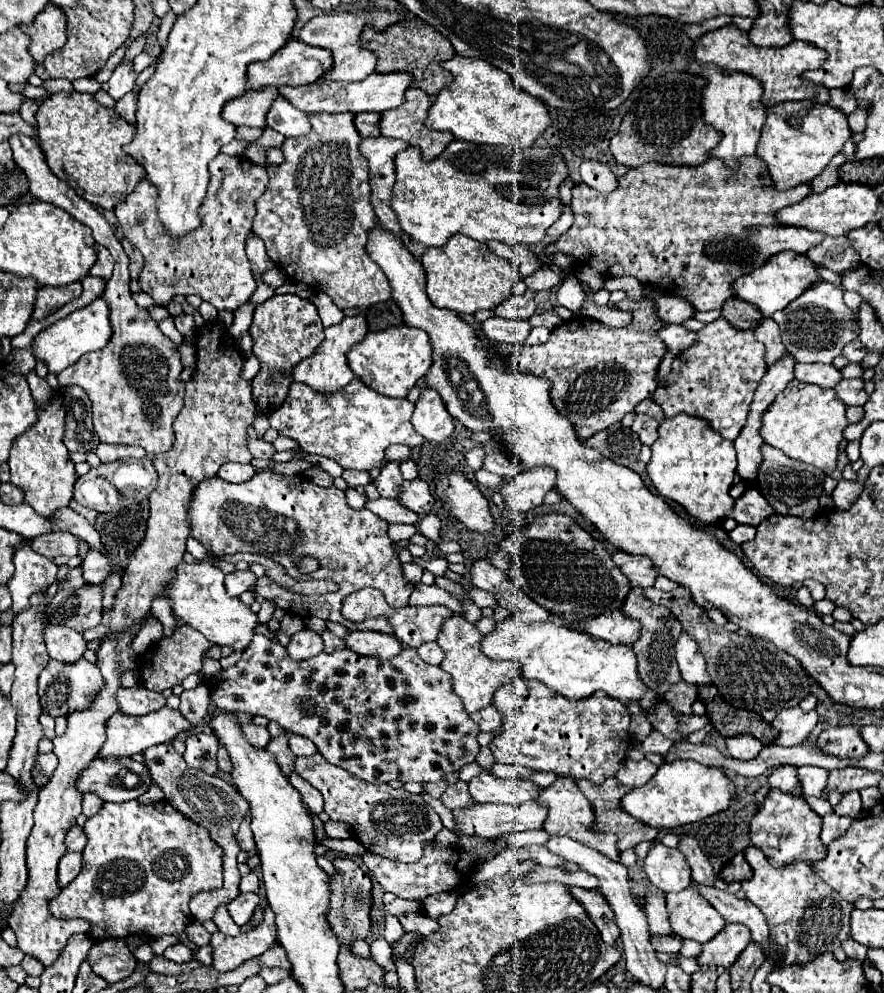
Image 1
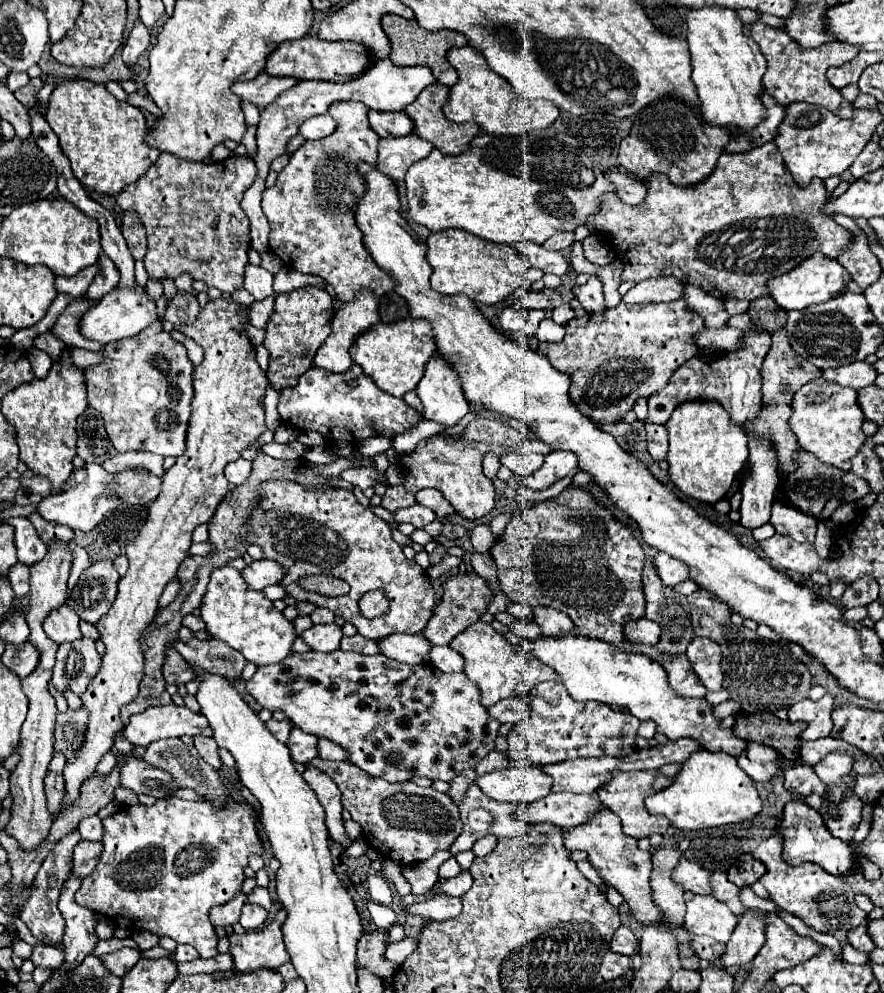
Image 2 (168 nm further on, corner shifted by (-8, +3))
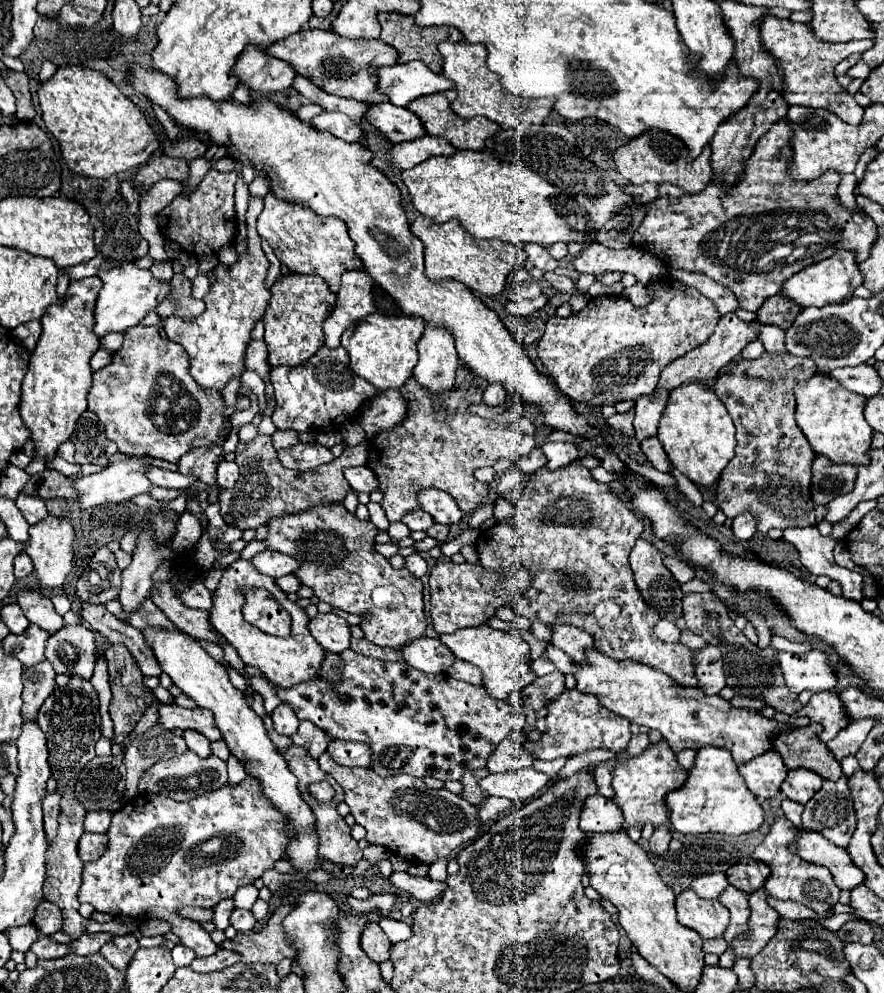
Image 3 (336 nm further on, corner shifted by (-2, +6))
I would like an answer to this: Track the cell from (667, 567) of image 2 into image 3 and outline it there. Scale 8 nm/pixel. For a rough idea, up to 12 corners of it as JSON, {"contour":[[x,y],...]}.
{"contour":[[667,556],[665,566],[679,584],[695,578],[689,562]]}

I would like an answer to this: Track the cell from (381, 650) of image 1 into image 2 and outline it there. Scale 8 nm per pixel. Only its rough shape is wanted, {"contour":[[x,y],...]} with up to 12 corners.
{"contour":[[387,635],[377,641],[389,659],[427,663],[431,643],[423,635]]}

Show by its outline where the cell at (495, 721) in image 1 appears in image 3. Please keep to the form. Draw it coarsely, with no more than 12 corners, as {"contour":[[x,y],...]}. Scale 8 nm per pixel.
{"contour":[[563,672],[537,678],[511,694],[513,708],[541,710],[565,692]]}

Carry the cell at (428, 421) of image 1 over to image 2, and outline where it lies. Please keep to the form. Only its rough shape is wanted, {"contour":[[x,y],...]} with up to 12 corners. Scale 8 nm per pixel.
{"contour":[[435,355],[417,385],[423,419],[469,413],[455,371]]}

